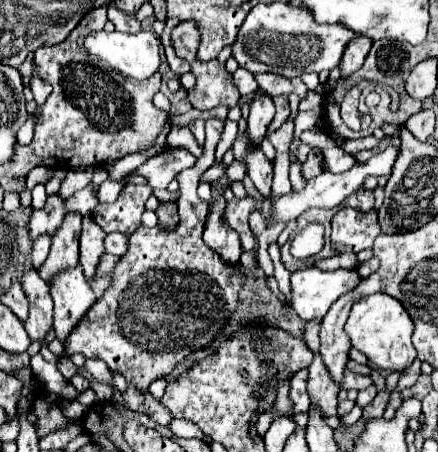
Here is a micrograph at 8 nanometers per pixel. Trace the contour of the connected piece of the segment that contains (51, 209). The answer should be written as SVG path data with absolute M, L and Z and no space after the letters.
M55 194L55 196L47 198L45 208L33 210L33 216L29 220L29 236L31 236L31 240L35 240L41 234L53 234L59 228L61 220L65 216L65 206L63 204L65 202Z

